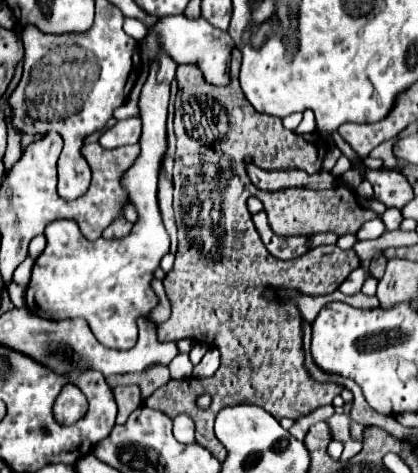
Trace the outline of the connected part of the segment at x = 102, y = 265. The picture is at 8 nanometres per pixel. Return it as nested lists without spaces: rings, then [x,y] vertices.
[[[159,55],[153,61],[153,67],[149,69],[145,87],[141,89],[141,99],[139,99],[139,111],[141,111],[141,119],[143,119],[143,131],[139,137],[141,151],[137,155],[137,163],[133,163],[133,167],[129,167],[129,171],[125,171],[125,175],[121,175],[121,185],[125,187],[129,201],[137,209],[137,215],[139,215],[131,233],[121,239],[101,237],[95,241],[87,241],[85,237],[81,237],[81,231],[75,225],[75,221],[67,221],[67,219],[53,221],[45,229],[47,247],[37,257],[37,261],[33,265],[31,283],[25,291],[25,305],[29,311],[33,311],[35,315],[39,315],[43,319],[53,319],[53,321],[81,317],[89,323],[97,341],[109,349],[131,349],[137,341],[137,319],[149,317],[149,313],[159,305],[159,297],[155,295],[151,281],[155,279],[153,273],[157,271],[163,255],[169,253],[169,235],[163,227],[163,219],[161,219],[161,211],[159,211],[159,203],[157,203],[157,179],[159,179],[161,163],[163,163],[163,157],[167,151],[165,123],[167,123],[167,105],[169,105],[169,85],[175,79],[175,69],[177,69],[177,65],[173,59],[169,59],[167,55]]]

